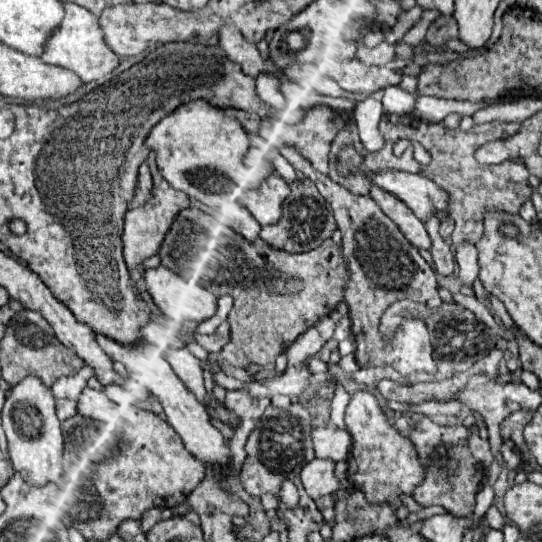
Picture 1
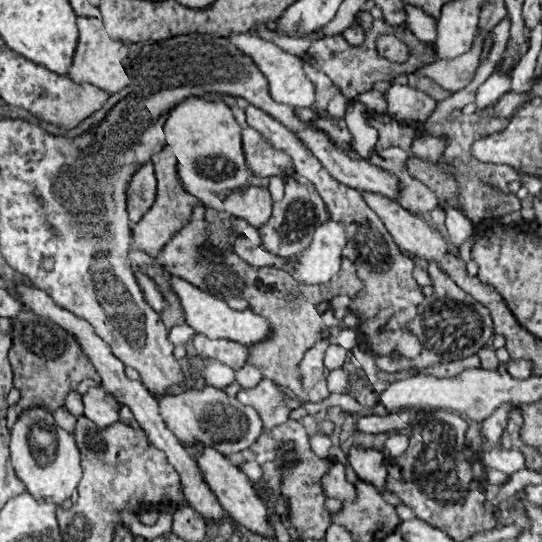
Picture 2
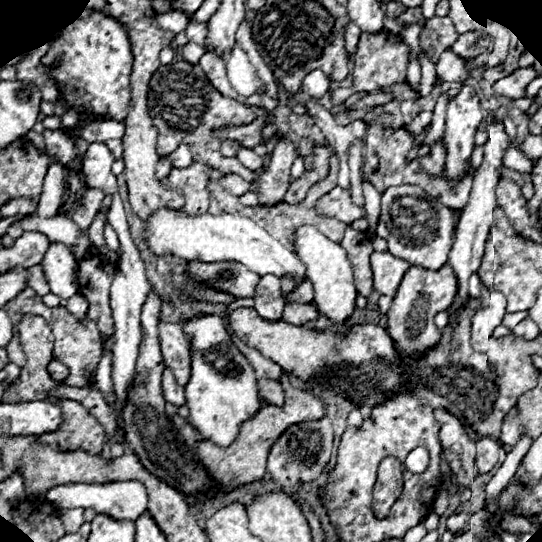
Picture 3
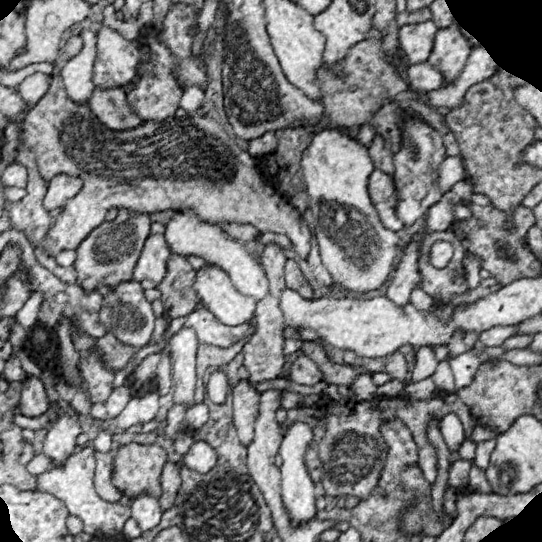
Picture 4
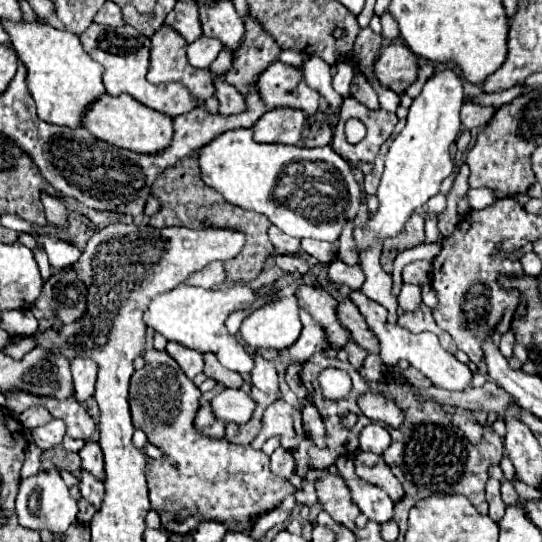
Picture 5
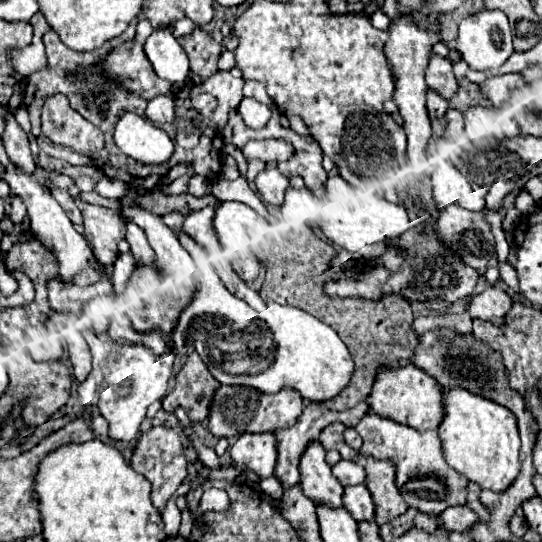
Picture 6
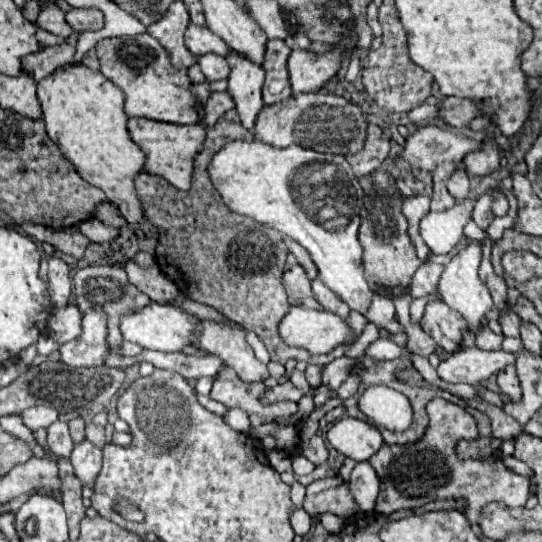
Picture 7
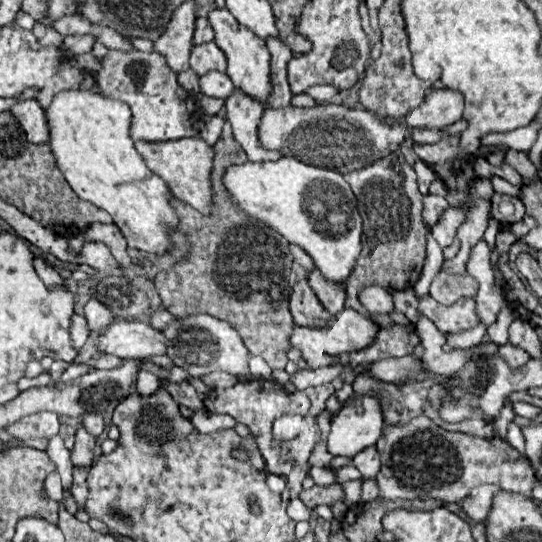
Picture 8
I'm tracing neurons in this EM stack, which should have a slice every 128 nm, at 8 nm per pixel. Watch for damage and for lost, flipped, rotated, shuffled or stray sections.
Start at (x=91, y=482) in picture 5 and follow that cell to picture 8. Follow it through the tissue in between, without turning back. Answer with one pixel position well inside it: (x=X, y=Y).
(x=83, y=456)

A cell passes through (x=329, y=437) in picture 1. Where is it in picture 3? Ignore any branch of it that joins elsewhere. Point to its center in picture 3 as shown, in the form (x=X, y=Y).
(x=354, y=156)

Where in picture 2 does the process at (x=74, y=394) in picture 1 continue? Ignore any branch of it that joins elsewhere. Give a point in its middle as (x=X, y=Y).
(x=75, y=402)

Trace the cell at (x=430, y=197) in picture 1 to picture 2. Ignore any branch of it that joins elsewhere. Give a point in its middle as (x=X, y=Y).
(x=65, y=199)

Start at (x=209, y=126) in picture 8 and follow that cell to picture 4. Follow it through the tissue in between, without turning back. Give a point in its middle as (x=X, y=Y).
(x=380, y=155)

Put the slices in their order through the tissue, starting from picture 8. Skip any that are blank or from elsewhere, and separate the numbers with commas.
8, 7, 6, 5, 4, 3, 2, 1

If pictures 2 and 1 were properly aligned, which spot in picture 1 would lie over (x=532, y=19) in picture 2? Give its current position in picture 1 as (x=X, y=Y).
(x=541, y=24)

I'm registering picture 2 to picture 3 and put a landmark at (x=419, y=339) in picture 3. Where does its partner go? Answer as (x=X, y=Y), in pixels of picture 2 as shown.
(x=133, y=346)

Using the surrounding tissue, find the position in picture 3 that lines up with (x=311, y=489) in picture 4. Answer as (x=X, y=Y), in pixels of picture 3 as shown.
(x=208, y=66)

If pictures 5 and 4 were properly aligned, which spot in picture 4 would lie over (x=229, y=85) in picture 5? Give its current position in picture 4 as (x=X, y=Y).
(x=394, y=125)

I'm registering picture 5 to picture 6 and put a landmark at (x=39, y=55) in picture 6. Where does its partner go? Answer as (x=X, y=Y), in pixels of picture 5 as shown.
(x=490, y=492)

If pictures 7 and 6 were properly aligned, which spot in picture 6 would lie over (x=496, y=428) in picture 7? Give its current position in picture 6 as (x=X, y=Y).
(x=33, y=119)

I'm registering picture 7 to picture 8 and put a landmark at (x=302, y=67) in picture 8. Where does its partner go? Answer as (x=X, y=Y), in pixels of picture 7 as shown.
(x=305, y=57)

